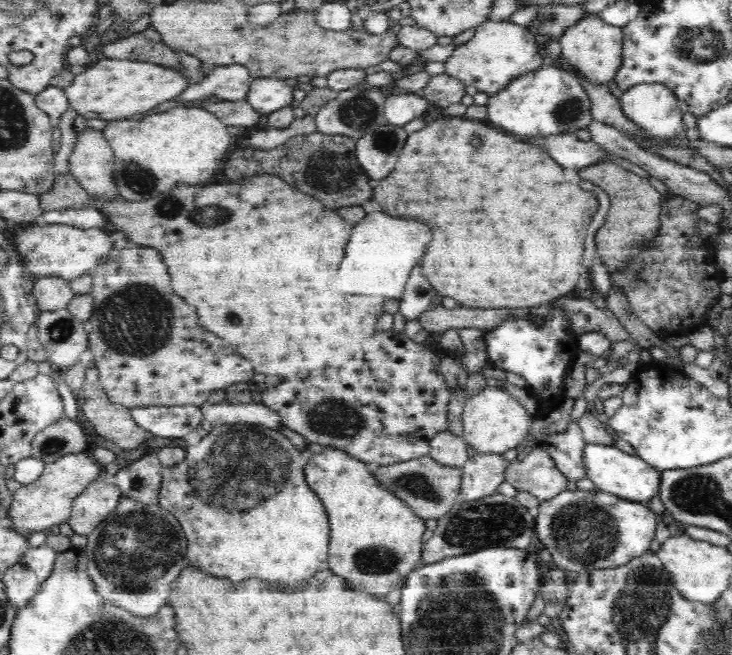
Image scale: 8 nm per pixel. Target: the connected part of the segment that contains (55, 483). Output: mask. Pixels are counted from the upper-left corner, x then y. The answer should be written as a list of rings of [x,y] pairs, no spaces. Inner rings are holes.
[[[89,450],[66,454],[56,462],[48,463],[38,480],[32,484],[22,485],[14,492],[14,500],[7,509],[7,516],[11,520],[10,530],[23,532],[29,536],[34,532],[51,528],[54,524],[60,525],[67,522],[74,499],[82,494],[83,489],[103,470],[104,466],[92,458]]]

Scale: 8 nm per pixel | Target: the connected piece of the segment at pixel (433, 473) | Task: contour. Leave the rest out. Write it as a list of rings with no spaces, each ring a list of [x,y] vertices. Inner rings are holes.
[[[429,454],[401,463],[380,465],[380,468],[371,474],[374,474],[378,486],[384,487],[391,494],[398,496],[424,520],[444,516],[460,500],[461,469],[440,464]]]

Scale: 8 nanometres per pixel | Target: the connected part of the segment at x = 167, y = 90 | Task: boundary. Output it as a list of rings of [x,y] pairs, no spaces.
[[[106,57],[78,74],[65,94],[68,94],[69,108],[87,120],[114,121],[139,117],[158,104],[180,96],[190,82],[180,71],[158,64]]]

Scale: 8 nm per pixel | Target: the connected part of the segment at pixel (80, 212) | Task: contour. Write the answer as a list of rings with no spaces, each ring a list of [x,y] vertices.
[[[80,208],[48,210],[37,216],[33,222],[46,224],[69,224],[82,229],[100,229],[107,222],[106,216],[98,209]]]

